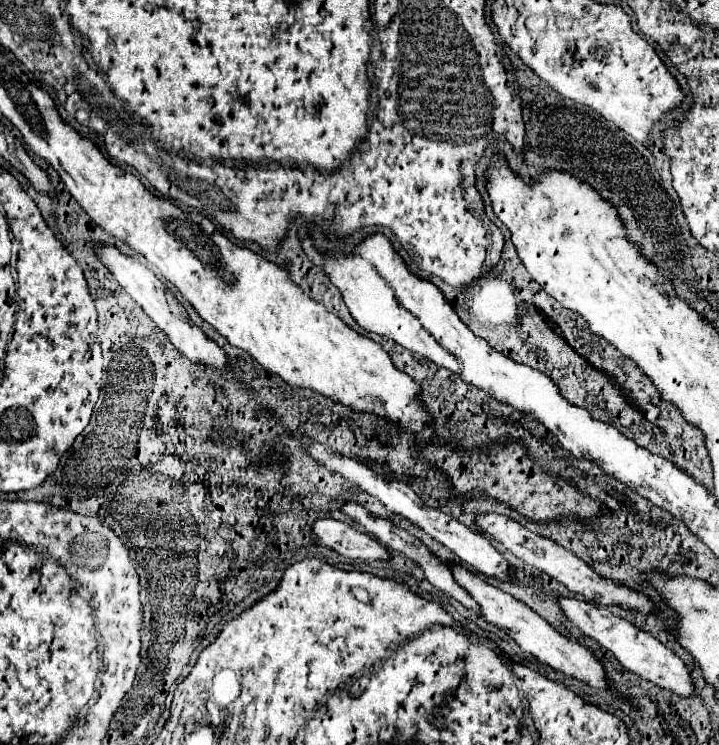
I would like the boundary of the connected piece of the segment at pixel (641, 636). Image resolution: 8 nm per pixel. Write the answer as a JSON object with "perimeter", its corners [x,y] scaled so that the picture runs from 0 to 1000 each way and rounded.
{"perimeter":[[[779,801],[776,809],[782,812],[787,828],[818,855],[829,858],[837,868],[854,877],[854,882],[879,903],[890,906],[898,914],[907,914],[910,919],[935,928],[943,936],[962,936],[965,933],[965,919],[960,909],[960,898],[951,893],[951,887],[937,879],[924,863],[918,863],[912,855],[904,850],[887,844],[876,834],[848,823],[846,817],[834,817],[818,807],[804,807],[804,804],[784,804]]]}

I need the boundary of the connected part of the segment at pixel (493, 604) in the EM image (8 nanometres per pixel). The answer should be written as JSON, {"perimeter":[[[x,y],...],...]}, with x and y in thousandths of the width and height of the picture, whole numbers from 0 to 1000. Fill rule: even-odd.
{"perimeter":[[[626,758],[629,769],[634,774],[634,780],[662,804],[662,809],[670,817],[670,828],[695,842],[704,852],[709,852],[732,877],[740,877],[743,882],[748,882],[754,890],[782,901],[790,909],[801,909],[804,914],[812,914],[815,919],[826,922],[826,925],[846,925],[846,911],[843,911],[843,901],[837,895],[837,890],[826,882],[826,877],[821,871],[815,871],[812,866],[787,858],[784,852],[779,852],[759,831],[754,831],[748,823],[743,823],[734,812],[729,812],[726,807],[715,804],[712,799],[684,788],[682,783],[676,783],[670,774],[659,772],[656,766],[640,761],[640,758]]]}

